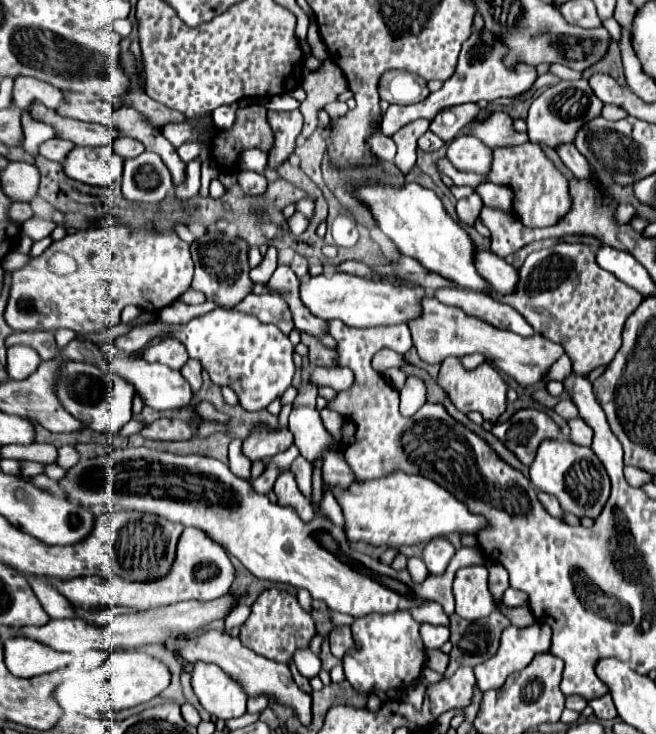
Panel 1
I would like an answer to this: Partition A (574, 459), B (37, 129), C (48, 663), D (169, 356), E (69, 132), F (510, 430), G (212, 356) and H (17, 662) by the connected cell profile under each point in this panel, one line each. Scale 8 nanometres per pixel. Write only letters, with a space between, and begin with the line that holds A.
A
B
C H
D
E
F
G

